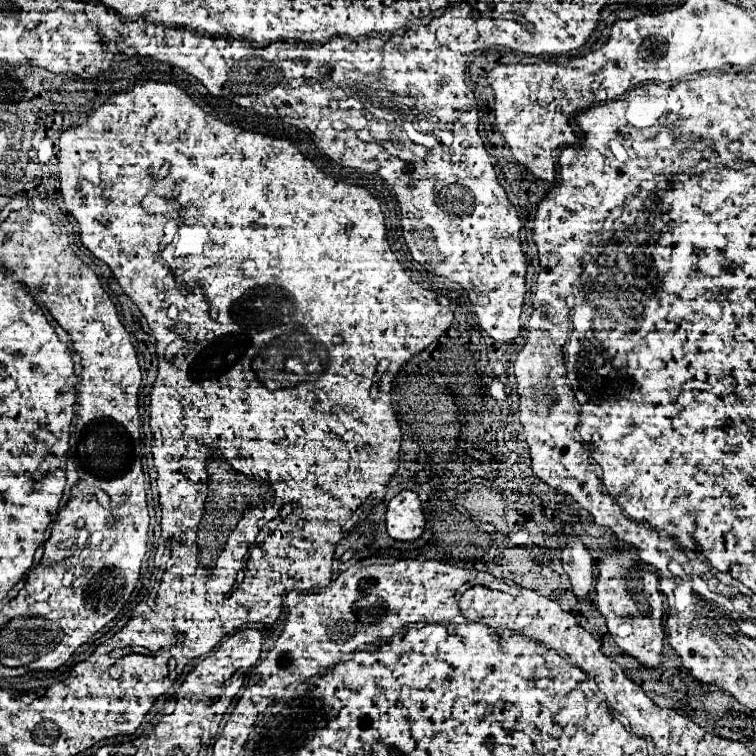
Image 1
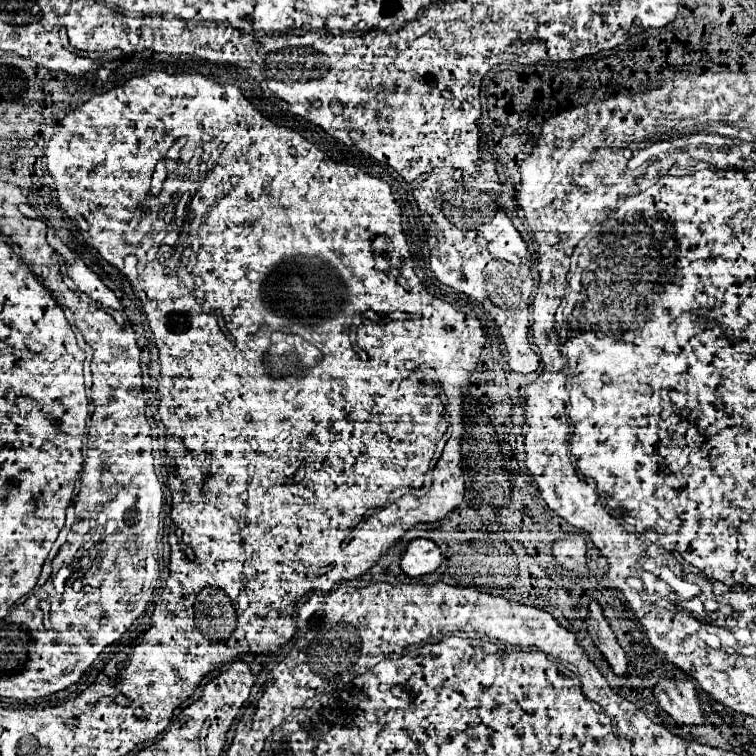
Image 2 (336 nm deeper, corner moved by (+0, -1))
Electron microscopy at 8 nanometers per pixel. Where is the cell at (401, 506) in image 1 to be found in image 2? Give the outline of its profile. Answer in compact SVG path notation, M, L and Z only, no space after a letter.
M415 538L405 548L401 568L407 576L423 576L431 574L441 564L441 560L443 560L441 550L433 540Z

